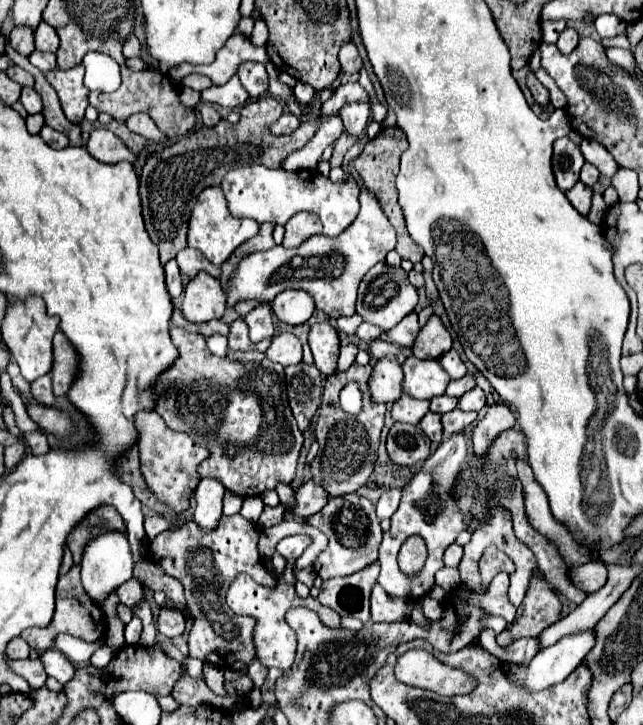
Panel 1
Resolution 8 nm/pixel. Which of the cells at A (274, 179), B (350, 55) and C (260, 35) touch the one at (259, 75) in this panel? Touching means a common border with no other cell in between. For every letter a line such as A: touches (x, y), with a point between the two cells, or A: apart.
A: apart
B: apart
C: apart

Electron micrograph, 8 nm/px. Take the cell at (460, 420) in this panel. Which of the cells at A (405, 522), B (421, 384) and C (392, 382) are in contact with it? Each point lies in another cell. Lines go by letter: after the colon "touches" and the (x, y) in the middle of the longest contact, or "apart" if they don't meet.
A: touches (452, 434)
B: apart
C: apart

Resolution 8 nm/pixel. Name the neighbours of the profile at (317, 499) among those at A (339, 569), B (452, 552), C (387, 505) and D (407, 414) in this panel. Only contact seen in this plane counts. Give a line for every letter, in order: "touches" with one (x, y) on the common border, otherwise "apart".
A: touches (319, 511)
B: apart
C: apart
D: apart

